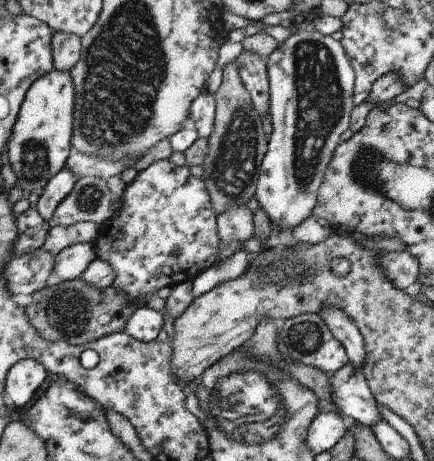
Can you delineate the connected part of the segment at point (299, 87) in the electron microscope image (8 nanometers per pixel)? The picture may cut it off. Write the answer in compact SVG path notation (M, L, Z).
M296 16L291 36L266 60L270 85L270 108L273 133L263 158L257 180L257 202L267 212L269 220L283 230L293 230L312 216L317 204L317 190L331 162L333 150L340 144L341 134L349 129L354 92L354 71L345 48L332 36L324 36L307 20Z

